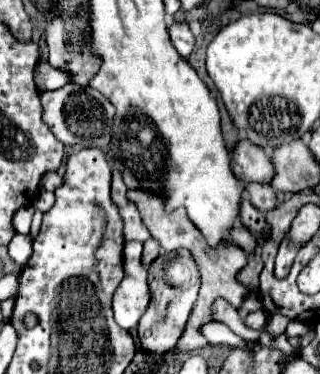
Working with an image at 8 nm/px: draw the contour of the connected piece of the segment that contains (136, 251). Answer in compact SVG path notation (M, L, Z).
M127 241L123 251L125 277L113 293L113 313L115 323L123 329L135 329L141 315L149 305L147 269L141 265L143 243Z

